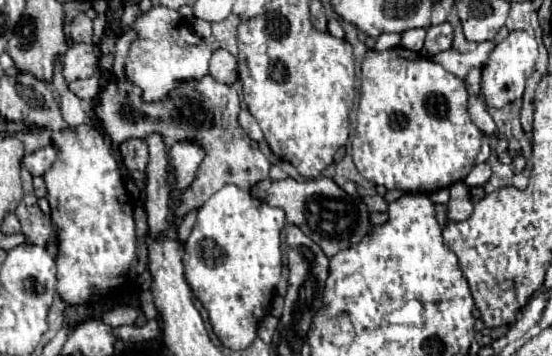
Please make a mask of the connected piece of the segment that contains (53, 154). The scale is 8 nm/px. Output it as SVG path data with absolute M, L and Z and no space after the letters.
M44 146L42 150L38 150L30 156L24 156L22 164L32 176L44 176L56 158L58 158L58 148L56 146Z

